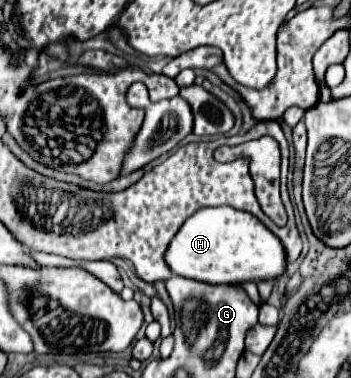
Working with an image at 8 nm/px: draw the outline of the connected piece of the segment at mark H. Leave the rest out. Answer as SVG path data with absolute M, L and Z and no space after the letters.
M204 207L188 217L172 239L166 259L176 275L212 285L274 281L288 265L282 241L252 213L234 207Z

